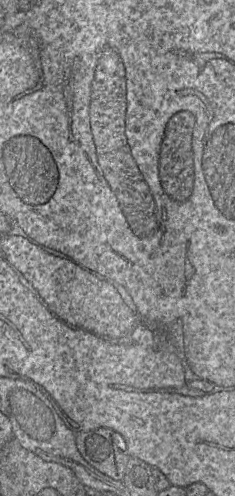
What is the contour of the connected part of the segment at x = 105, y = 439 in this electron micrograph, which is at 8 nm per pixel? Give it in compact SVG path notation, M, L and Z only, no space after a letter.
M106 427L79 432L75 434L75 443L89 465L114 480L122 480L131 456L118 448L112 440L112 433L117 432Z

